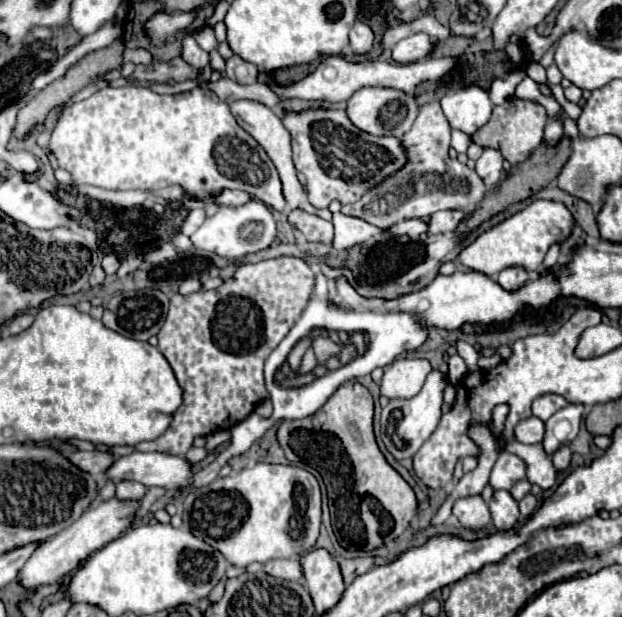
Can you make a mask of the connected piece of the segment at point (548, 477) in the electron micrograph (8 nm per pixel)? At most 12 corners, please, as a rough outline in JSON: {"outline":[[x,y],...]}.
{"outline":[[506,444],[506,450],[526,462],[532,484],[548,490],[556,468],[540,444]]}

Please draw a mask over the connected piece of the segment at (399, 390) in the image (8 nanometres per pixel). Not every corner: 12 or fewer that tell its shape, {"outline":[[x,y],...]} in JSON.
{"outline":[[416,358],[384,368],[380,392],[386,398],[412,398],[432,366]]}

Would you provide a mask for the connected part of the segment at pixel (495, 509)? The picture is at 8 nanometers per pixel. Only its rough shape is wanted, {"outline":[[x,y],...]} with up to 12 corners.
{"outline":[[496,490],[490,506],[500,532],[520,520],[518,504],[508,490]]}

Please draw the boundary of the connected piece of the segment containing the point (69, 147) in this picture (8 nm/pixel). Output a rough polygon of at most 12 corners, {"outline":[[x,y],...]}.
{"outline":[[106,86],[62,112],[76,184],[284,210],[278,170],[212,90]]}

